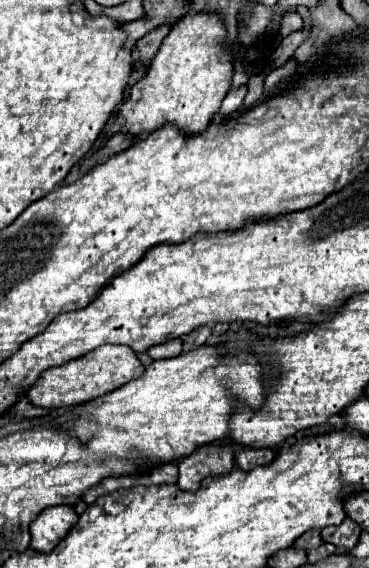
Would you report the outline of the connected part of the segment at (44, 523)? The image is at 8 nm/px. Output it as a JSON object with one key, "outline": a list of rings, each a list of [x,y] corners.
{"outline":[[[56,505],[44,509],[30,525],[30,547],[36,551],[52,551],[76,525],[78,513],[70,505]]]}

